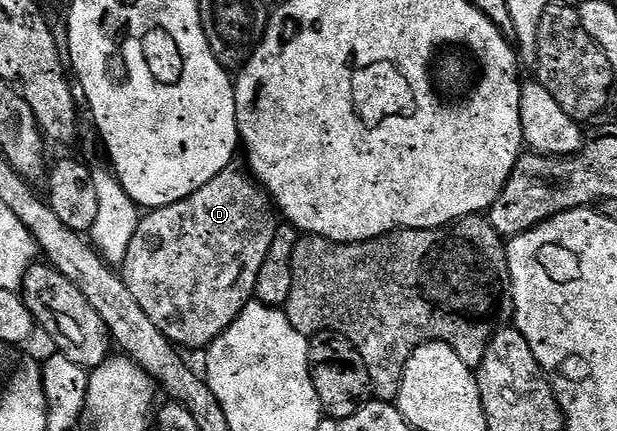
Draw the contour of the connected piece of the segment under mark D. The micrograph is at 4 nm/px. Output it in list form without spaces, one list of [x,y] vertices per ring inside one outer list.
[[[229,166],[222,174],[210,178],[190,198],[141,215],[122,265],[126,286],[130,286],[142,310],[150,314],[154,326],[166,338],[184,350],[207,349],[240,317],[247,304],[253,303],[258,274],[276,237],[278,209],[272,197],[260,187],[251,171],[236,167]]]

